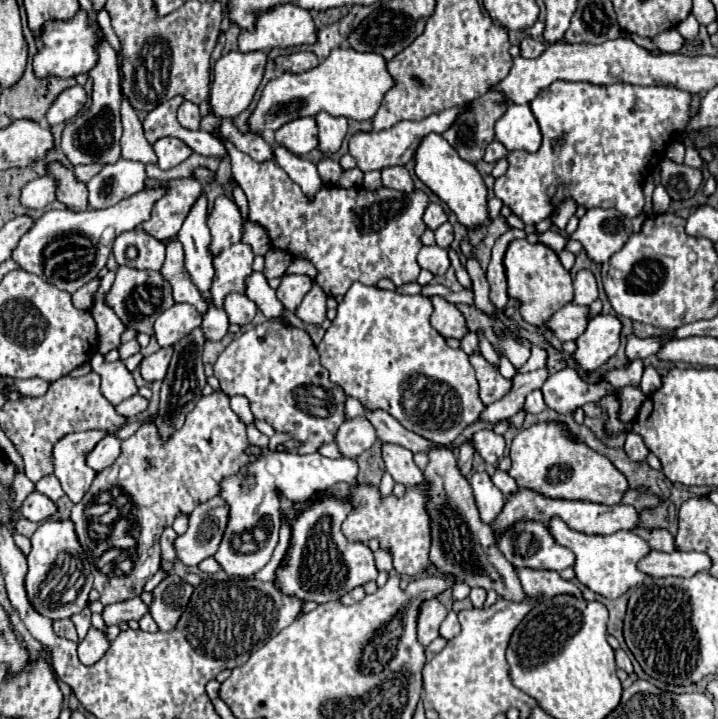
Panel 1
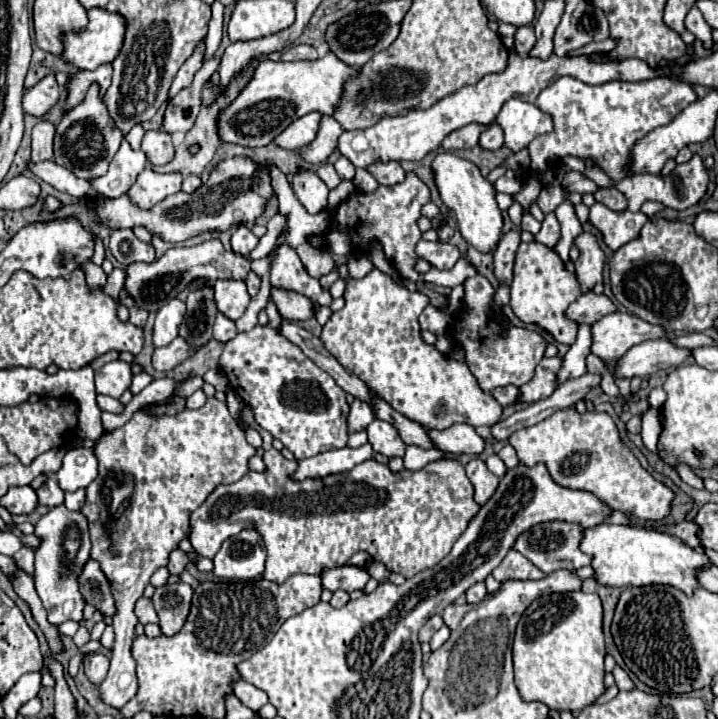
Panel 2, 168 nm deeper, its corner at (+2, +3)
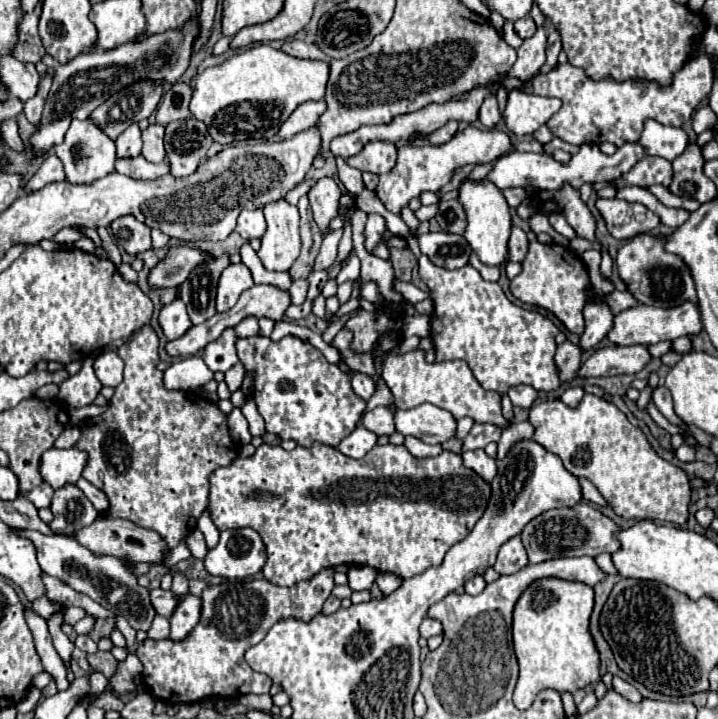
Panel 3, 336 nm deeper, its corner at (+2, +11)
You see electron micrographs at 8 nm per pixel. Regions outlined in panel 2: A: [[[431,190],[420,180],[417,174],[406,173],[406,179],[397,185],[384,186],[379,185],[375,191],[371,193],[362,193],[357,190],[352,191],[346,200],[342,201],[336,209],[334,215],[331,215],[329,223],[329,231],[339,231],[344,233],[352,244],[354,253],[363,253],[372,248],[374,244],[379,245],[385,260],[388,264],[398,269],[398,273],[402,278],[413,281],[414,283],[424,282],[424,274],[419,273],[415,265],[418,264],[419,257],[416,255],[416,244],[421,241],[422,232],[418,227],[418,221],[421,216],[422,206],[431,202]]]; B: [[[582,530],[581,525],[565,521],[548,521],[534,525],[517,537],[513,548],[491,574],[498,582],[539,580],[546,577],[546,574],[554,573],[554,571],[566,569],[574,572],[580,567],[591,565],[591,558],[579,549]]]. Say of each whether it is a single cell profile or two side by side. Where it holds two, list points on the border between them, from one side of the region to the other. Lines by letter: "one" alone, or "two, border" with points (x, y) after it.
A: one
B: two, border (512, 548), (523, 554), (545, 574)

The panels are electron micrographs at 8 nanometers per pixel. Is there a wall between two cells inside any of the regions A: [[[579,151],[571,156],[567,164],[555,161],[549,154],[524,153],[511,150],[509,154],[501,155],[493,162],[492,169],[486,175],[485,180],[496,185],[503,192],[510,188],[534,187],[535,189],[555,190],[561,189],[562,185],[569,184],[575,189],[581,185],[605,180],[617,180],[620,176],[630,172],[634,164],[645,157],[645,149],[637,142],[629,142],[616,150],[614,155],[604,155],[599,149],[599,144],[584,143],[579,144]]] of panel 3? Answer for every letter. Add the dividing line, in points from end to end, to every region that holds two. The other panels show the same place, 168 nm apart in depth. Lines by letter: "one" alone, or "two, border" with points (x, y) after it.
A: one

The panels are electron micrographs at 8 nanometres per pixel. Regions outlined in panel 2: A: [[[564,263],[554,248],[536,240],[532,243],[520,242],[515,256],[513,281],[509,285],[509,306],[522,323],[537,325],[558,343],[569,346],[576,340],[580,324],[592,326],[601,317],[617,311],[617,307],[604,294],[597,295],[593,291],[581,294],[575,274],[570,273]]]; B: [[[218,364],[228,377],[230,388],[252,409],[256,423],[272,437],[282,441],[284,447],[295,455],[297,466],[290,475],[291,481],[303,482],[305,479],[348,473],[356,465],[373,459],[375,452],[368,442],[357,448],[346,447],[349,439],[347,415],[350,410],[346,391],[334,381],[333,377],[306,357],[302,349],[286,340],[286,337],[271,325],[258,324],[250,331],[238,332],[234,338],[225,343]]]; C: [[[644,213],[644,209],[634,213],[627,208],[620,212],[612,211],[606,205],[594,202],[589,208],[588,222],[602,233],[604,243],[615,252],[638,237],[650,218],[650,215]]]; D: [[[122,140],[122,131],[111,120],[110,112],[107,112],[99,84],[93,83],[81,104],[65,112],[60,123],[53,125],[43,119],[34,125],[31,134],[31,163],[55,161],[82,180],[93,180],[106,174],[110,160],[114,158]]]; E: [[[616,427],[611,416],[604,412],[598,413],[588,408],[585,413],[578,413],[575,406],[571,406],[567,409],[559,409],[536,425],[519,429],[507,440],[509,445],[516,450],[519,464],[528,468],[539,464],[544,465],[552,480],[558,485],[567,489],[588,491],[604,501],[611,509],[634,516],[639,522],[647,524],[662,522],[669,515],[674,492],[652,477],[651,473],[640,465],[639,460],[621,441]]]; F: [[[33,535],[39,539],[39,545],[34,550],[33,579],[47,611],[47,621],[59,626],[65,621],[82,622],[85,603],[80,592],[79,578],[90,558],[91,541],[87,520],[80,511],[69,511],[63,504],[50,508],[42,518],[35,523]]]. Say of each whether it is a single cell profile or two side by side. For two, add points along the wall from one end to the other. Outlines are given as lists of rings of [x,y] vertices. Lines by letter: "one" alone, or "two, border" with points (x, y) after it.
A: two, border (580, 293), (564, 312), (564, 315), (578, 326)
B: two, border (345, 447), (325, 450), (297, 460)
C: one
D: two, border (55, 125), (52, 143), (54, 160)
E: one
F: one

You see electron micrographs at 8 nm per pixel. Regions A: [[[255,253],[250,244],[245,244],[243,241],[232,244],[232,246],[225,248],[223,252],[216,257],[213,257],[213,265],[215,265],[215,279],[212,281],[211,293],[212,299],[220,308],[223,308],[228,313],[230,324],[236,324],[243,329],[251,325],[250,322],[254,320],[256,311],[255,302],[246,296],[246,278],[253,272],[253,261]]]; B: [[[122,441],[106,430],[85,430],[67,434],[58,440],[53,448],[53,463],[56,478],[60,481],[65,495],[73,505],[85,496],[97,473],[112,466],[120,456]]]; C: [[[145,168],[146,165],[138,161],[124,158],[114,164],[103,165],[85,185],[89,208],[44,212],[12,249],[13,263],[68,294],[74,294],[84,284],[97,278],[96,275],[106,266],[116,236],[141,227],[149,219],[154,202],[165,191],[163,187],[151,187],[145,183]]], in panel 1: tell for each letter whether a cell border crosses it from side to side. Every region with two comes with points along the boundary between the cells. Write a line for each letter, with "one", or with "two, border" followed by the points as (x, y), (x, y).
A: two, border (244, 293), (231, 291), (223, 298), (223, 307)
B: two, border (111, 434), (106, 435), (84, 457), (84, 461), (97, 472)
C: two, border (147, 185), (108, 207), (89, 208)

